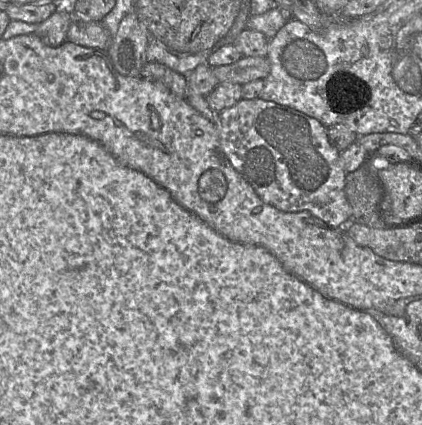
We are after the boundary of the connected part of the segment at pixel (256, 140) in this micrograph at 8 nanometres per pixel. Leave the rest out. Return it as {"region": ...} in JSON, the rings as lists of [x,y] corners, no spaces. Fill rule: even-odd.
{"region":[[[242,98],[233,106],[219,112],[218,133],[221,149],[229,159],[231,165],[251,184],[258,196],[265,203],[270,204],[284,212],[308,211],[332,227],[344,227],[348,223],[355,223],[350,222],[352,209],[345,194],[345,178],[347,173],[343,168],[341,151],[330,143],[327,134],[327,127],[325,127],[317,119],[310,117],[292,107],[278,104],[273,101],[267,101],[261,98]]]}

